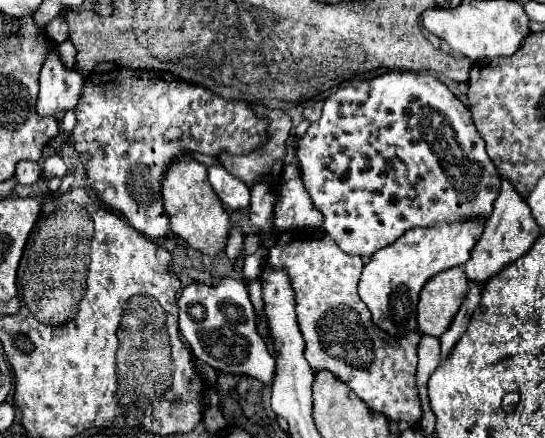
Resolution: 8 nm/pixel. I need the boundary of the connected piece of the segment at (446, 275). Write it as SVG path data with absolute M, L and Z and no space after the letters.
M462 267L446 269L428 279L420 291L418 327L422 333L440 337L458 313L468 293L468 277Z

